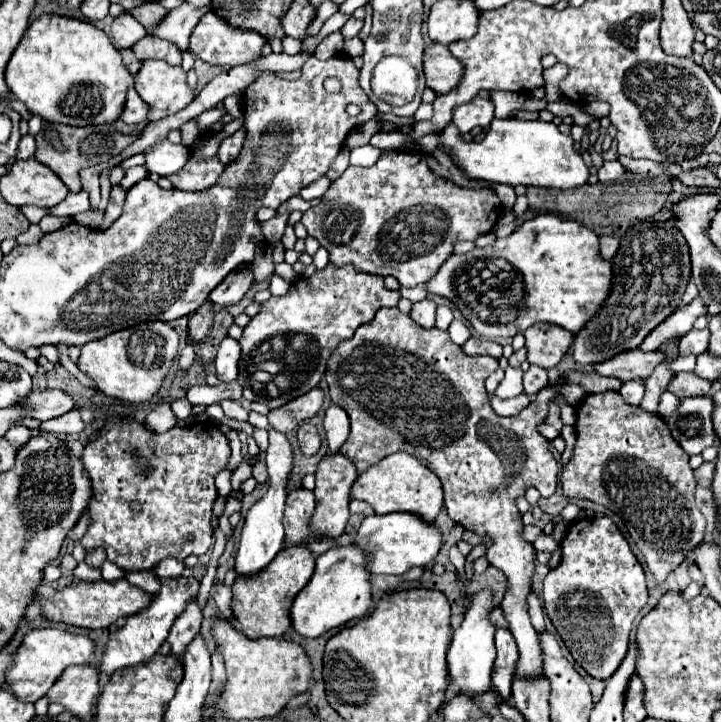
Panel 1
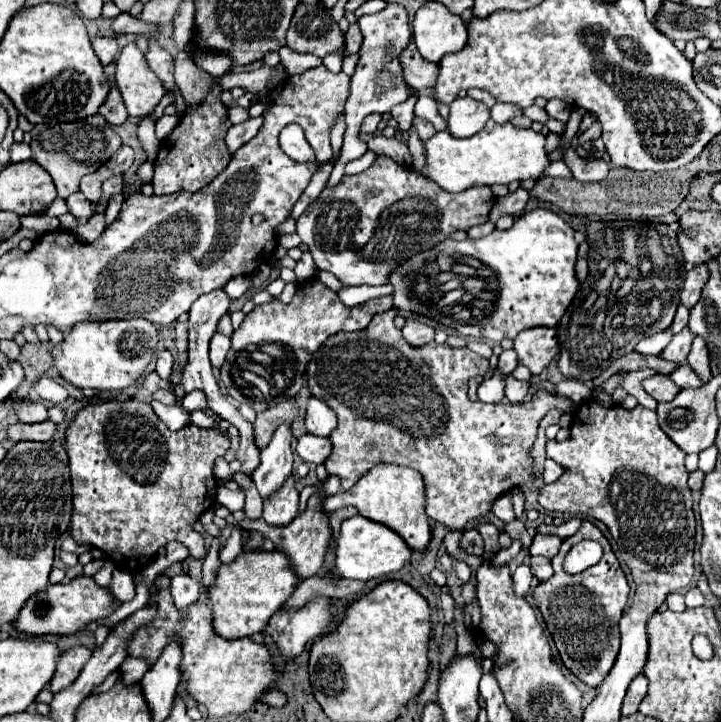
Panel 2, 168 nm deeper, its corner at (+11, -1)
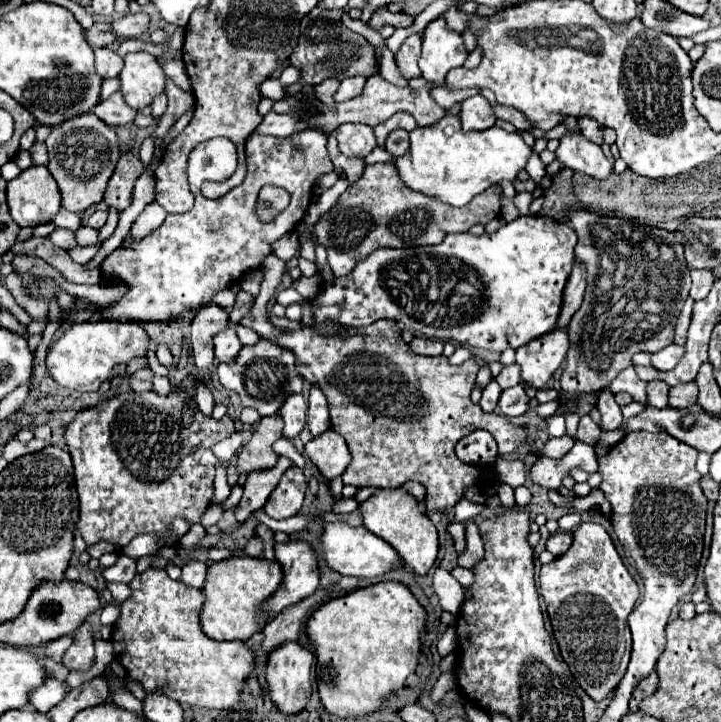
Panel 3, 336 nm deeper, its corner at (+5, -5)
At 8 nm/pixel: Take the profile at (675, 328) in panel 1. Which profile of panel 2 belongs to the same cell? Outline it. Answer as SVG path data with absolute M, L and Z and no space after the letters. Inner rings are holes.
M662 331L662 333L656 333L654 337L648 337L648 339L642 339L638 345L636 345L636 351L638 353L646 353L646 355L660 355L662 349L670 343L672 339L672 331Z

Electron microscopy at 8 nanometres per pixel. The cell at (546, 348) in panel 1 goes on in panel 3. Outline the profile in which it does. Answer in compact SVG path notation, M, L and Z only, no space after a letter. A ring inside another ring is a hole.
M554 329L530 343L516 349L516 361L522 367L522 379L536 389L544 387L560 363L566 359L568 335L562 329Z

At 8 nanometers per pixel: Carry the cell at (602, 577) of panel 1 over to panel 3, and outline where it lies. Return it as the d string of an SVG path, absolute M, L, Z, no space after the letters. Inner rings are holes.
M580 523L572 537L574 541L564 555L542 565L540 595L546 601L562 659L580 687L594 701L602 701L626 673L632 651L626 617L634 609L640 591L602 525ZM574 569L582 573L572 573Z

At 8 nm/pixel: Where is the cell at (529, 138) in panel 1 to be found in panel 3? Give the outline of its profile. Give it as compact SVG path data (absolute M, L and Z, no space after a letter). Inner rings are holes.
M446 115L434 127L416 127L410 133L410 151L398 157L394 165L410 189L462 207L490 185L500 181L514 183L532 153L534 149L522 141L520 133L508 133L496 125L486 131L464 133L458 115Z

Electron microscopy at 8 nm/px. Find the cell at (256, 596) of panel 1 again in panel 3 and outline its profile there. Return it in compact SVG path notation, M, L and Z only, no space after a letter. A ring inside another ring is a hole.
M236 555L224 561L216 561L208 567L208 577L204 585L206 603L202 609L204 633L216 641L248 641L254 633L262 631L266 625L266 615L262 603L270 599L284 579L282 565L268 559L254 559L248 555Z

